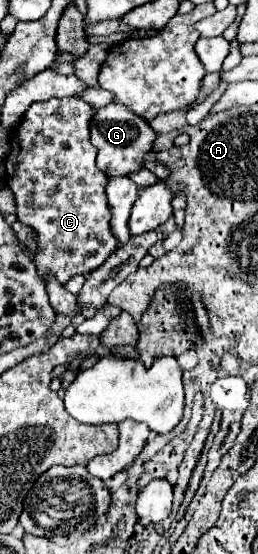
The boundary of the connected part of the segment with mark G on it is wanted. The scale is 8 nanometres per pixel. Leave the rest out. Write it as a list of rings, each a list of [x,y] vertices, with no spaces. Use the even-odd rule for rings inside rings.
[[[111,102],[105,108],[97,108],[93,120],[89,124],[91,130],[91,144],[99,150],[97,166],[107,176],[127,176],[129,172],[137,172],[143,166],[143,158],[151,152],[155,132],[149,128],[145,120],[133,114],[125,104]]]

